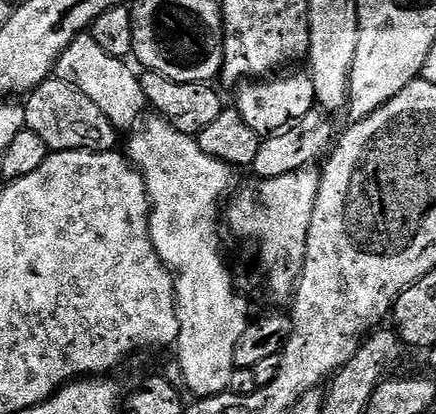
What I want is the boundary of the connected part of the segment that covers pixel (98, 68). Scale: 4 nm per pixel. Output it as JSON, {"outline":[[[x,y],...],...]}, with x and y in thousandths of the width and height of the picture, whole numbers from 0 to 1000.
{"outline":[[[193,80],[177,87],[144,121],[140,138],[126,150],[122,181],[124,188],[186,215],[186,225],[195,225],[204,244],[218,246],[222,263],[232,263],[232,273],[250,283],[250,292],[266,312],[300,312],[330,285],[339,256],[312,164],[300,164],[296,155],[298,150],[268,138],[250,138],[250,128],[241,128],[241,118],[232,118],[232,109],[213,99],[209,82]]]}

